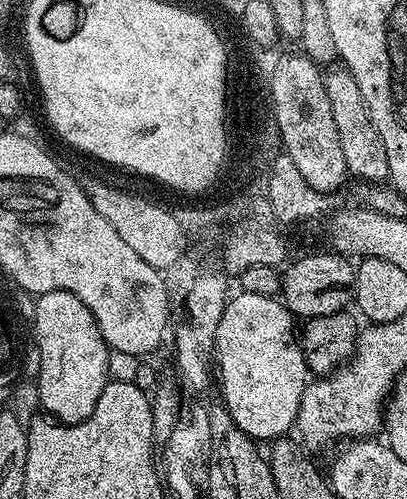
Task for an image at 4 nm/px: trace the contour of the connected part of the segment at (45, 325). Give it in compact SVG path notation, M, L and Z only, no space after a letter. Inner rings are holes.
M52 290L36 299L34 324L40 363L35 385L40 409L66 424L87 420L109 378L110 349L95 324L95 316L79 296Z

